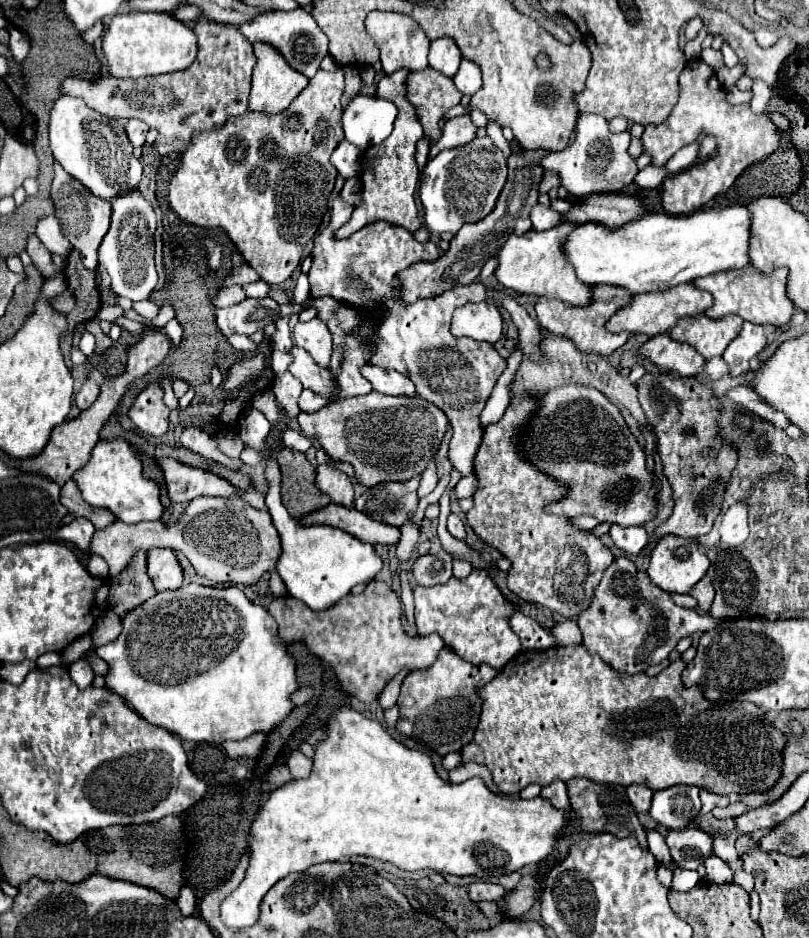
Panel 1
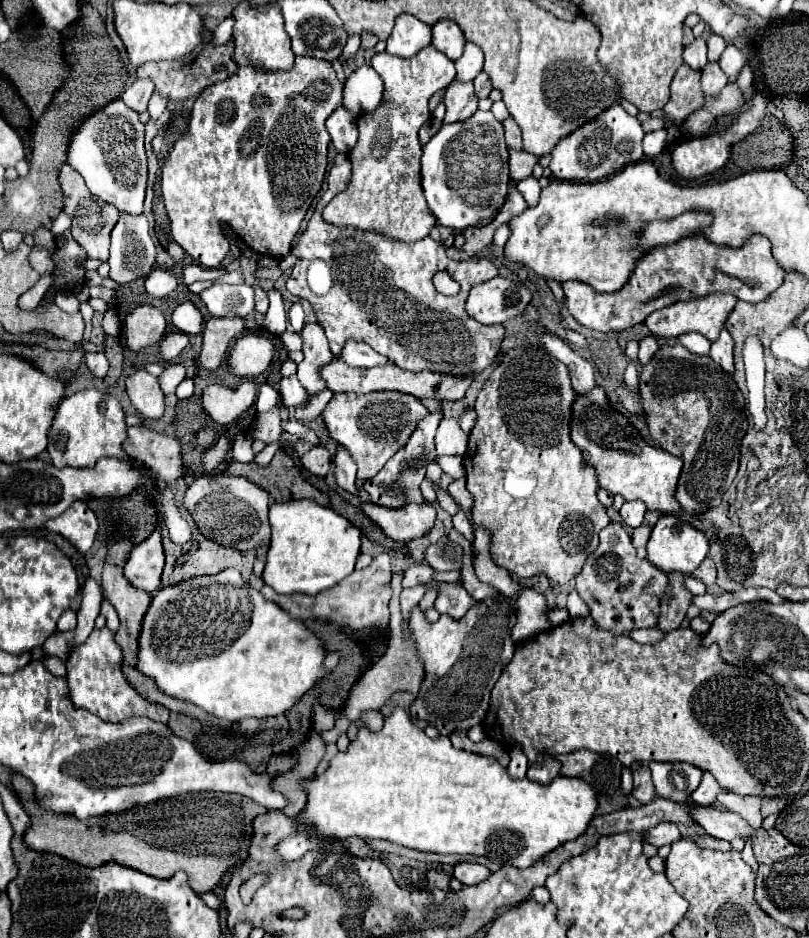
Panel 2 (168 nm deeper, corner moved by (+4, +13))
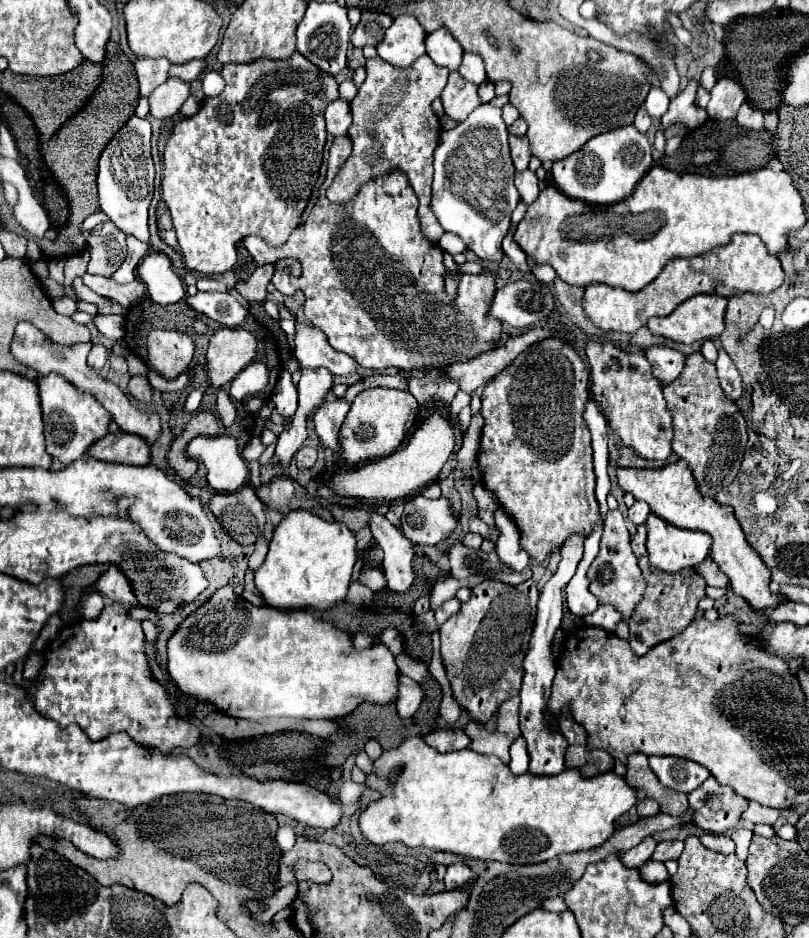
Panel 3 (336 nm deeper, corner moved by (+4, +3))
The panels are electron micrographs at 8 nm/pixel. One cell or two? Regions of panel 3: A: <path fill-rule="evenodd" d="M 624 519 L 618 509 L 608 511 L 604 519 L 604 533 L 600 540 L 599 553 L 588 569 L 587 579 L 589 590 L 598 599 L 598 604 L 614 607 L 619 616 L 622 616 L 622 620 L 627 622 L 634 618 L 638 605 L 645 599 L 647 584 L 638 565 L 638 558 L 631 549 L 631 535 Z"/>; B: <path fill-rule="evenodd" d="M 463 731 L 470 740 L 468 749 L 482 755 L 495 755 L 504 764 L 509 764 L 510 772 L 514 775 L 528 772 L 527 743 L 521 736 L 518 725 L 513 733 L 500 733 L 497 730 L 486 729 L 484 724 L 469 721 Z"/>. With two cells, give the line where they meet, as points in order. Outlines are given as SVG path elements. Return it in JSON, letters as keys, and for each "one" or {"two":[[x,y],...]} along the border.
{"A":"one","B":{"two":[[520,736],[508,746],[509,763]]}}

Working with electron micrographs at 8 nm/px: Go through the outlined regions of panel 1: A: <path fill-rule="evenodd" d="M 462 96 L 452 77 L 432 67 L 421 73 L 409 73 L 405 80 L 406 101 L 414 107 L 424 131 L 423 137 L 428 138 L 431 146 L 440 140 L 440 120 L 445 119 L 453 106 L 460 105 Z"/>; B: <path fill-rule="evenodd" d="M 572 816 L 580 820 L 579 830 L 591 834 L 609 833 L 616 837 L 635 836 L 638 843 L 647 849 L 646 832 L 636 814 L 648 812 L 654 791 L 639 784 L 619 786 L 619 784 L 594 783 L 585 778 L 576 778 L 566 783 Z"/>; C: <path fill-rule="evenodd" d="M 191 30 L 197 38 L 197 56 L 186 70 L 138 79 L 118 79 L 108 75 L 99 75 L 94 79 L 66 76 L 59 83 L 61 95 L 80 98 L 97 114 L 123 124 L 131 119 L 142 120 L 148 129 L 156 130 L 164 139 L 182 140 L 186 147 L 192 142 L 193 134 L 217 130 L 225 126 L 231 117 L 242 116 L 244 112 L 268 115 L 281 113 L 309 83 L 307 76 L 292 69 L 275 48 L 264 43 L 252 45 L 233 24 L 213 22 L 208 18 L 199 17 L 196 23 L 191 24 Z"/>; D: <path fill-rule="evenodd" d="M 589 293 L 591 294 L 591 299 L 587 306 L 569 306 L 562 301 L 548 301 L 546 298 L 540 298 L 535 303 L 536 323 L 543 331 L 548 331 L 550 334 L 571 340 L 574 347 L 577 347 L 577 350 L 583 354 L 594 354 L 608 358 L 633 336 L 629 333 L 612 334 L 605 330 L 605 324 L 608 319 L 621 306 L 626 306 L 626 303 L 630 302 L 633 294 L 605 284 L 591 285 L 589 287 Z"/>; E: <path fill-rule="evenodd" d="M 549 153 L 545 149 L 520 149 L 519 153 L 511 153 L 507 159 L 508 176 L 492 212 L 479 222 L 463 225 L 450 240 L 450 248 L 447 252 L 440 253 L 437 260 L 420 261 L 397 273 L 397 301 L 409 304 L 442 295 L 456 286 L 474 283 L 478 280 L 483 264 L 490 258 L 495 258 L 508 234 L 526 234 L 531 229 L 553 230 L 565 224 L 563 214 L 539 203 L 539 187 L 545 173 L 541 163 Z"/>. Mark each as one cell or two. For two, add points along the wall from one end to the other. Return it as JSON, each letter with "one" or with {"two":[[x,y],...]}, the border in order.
{"A":"one","B":{"two":[[626,787],[626,797],[636,813]]},"C":{"two":[[253,45],[252,51],[256,60],[248,92],[248,110]]},"D":"one","E":{"two":[[539,203],[529,213],[532,228]]}}

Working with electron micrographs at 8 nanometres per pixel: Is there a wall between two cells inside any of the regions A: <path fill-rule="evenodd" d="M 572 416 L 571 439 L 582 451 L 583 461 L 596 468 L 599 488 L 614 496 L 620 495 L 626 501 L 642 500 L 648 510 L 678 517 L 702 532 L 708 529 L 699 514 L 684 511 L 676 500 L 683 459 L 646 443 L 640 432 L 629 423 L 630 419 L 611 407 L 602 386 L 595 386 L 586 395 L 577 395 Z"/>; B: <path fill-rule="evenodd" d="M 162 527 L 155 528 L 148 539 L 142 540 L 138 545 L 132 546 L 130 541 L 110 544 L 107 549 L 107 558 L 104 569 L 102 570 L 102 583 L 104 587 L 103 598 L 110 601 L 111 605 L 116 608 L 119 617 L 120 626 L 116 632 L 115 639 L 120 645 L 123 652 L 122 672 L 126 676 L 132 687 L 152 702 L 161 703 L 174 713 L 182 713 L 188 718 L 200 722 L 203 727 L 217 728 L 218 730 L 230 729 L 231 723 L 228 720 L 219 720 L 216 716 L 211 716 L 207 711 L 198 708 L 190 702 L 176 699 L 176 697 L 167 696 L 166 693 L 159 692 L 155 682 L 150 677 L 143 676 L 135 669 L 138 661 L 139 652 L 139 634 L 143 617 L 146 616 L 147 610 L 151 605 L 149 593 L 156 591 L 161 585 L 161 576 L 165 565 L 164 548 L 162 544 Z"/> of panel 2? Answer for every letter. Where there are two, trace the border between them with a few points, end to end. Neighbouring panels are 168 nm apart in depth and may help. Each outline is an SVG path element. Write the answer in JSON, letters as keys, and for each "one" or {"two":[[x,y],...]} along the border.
{"A":"one","B":{"two":[[133,546],[125,559],[122,573],[132,586],[140,588],[148,594]]}}

